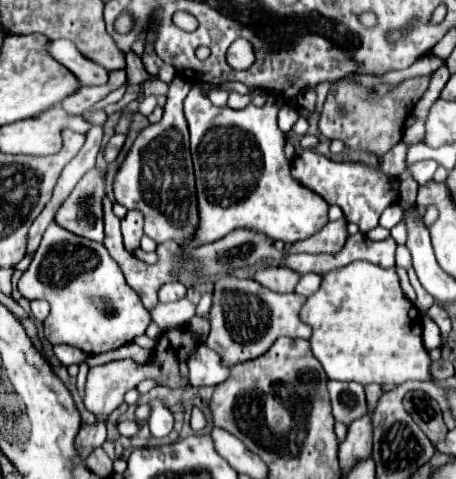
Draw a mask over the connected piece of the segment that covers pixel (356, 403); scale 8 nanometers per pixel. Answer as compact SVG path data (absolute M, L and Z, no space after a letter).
M328 382L328 394L332 404L332 414L338 422L350 424L356 418L366 414L366 398L364 398L364 386L354 382Z

